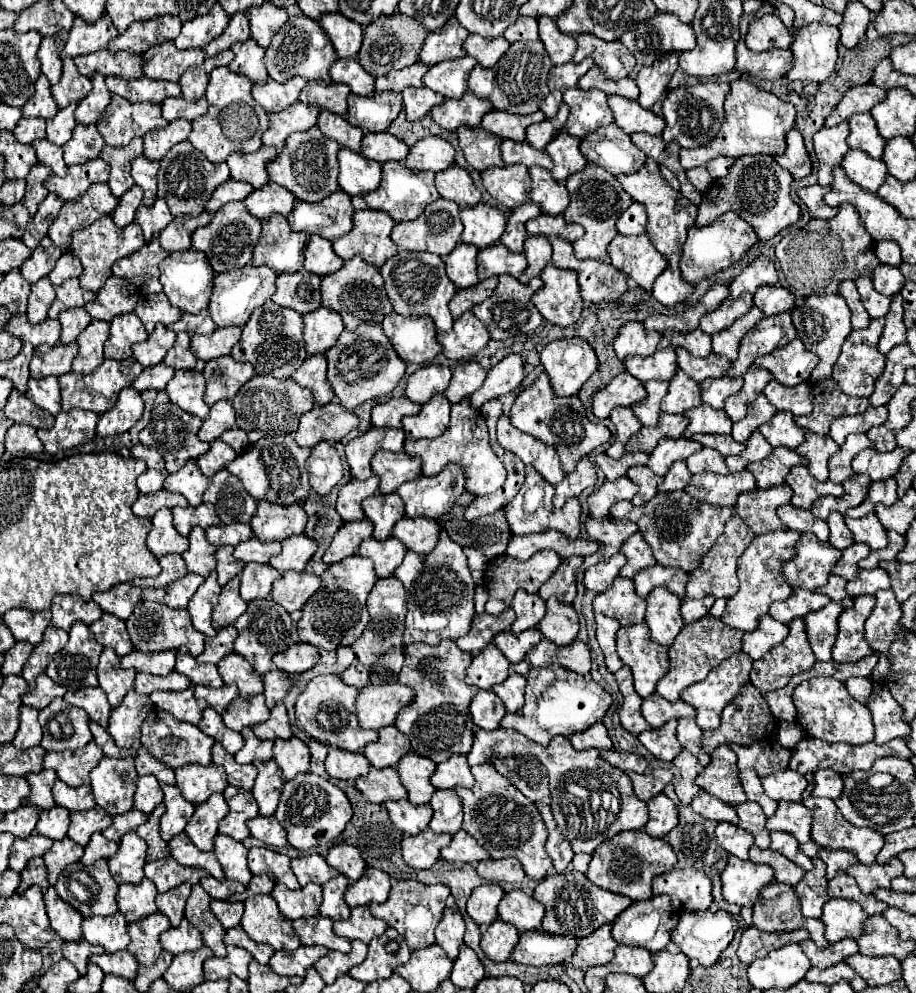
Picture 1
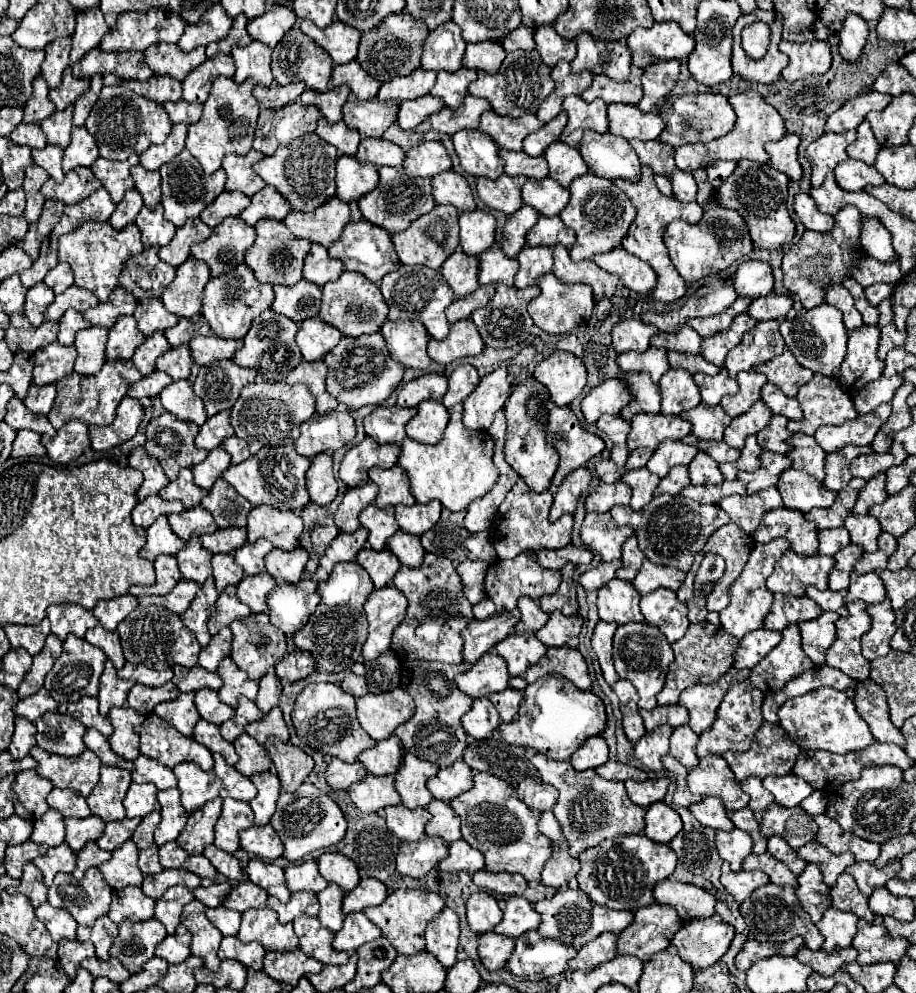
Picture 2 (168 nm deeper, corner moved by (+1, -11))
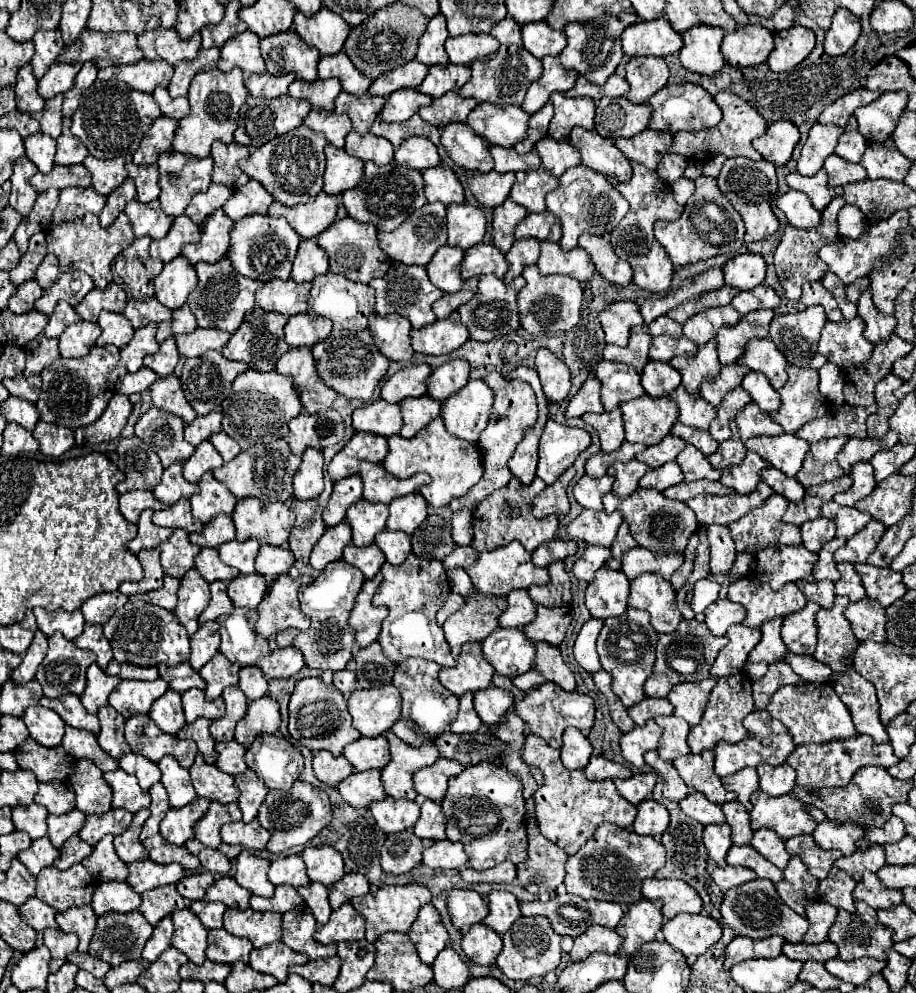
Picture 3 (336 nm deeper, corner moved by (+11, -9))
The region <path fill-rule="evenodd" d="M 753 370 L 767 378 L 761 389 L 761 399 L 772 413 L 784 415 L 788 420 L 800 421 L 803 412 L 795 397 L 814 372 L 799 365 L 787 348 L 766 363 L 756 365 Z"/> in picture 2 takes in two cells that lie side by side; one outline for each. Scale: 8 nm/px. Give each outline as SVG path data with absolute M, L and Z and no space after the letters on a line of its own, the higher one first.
M785 348L780 355L769 359L766 363L756 365L753 370L762 373L767 382L779 387L787 397L796 397L798 390L808 383L814 375L813 371L799 365L794 355Z
M766 382L761 389L762 402L771 409L773 414L784 415L788 420L800 421L803 416L797 399L794 397L787 397L779 387L773 383Z

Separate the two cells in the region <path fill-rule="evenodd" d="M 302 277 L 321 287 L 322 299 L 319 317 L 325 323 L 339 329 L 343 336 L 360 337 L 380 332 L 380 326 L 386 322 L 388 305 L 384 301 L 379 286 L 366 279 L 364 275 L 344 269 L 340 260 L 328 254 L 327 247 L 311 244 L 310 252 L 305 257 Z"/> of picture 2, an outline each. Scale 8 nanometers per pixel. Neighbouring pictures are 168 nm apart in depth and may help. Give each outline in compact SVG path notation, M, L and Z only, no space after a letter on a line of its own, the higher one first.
M311 244L310 252L305 257L302 277L321 287L330 281L338 279L345 271L340 260L328 254L327 247L320 244Z
M345 270L338 279L324 284L321 290L319 317L325 323L339 329L343 336L355 338L380 332L380 326L386 322L388 305L384 301L380 288L362 274Z

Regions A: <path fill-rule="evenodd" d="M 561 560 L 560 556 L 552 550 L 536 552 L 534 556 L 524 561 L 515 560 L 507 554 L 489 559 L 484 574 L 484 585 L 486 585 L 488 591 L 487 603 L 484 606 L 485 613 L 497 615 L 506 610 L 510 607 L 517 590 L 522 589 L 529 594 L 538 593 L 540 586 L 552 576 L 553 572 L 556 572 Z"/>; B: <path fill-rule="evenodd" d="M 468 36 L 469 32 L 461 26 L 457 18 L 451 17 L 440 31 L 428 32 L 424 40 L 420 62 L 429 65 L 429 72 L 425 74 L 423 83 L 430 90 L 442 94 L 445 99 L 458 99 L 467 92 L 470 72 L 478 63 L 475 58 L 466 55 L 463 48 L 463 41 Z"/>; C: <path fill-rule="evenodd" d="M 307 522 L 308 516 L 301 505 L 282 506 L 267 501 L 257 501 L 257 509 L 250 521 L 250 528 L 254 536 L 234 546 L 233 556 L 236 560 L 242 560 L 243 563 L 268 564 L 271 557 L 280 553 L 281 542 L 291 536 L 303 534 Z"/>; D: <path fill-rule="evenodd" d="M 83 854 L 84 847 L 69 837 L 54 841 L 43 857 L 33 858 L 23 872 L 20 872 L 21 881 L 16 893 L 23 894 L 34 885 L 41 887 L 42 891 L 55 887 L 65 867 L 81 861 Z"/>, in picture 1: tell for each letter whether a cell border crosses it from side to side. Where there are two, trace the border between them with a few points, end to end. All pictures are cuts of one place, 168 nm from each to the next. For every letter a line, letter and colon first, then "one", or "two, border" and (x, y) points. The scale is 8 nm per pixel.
A: one
B: two, border (465, 54), (463, 57), (439, 61), (429, 67)
C: two, border (254, 535), (263, 541), (278, 540), (280, 542)
D: two, border (43, 857), (42, 860), (46, 865), (47, 881), (50, 886)

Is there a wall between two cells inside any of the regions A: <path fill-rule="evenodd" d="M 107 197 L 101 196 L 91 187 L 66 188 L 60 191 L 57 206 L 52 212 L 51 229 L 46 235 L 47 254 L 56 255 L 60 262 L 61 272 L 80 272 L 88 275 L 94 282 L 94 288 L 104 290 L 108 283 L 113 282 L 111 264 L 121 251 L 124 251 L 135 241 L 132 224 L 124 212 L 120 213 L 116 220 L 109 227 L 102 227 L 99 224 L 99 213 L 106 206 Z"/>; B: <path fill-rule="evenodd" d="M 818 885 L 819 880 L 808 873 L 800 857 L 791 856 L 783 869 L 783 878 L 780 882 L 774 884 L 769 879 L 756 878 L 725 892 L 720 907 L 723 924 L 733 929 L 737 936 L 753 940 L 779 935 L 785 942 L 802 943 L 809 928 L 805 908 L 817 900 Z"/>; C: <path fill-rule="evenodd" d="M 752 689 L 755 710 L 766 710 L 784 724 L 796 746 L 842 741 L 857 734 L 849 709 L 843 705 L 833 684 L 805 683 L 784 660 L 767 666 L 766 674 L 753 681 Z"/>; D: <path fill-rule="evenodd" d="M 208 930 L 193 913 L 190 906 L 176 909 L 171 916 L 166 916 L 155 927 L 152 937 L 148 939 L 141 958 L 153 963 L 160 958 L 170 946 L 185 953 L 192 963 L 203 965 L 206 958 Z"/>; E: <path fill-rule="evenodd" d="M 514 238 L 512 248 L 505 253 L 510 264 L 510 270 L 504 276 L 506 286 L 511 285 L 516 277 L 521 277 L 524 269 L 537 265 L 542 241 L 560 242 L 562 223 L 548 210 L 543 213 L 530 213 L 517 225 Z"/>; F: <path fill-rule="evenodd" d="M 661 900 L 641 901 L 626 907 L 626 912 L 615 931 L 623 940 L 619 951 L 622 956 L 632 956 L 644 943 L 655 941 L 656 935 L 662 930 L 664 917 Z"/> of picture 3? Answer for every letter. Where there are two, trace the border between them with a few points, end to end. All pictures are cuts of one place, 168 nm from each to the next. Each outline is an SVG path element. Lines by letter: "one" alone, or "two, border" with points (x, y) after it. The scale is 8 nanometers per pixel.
A: two, border (98, 216), (95, 213), (87, 213), (84, 216), (67, 220), (51, 228)
B: two, border (775, 884), (779, 897), (796, 913), (804, 916)
C: two, border (802, 682), (782, 686), (771, 697), (765, 706), (766, 709)
D: two, border (171, 916), (173, 925), (171, 945)
E: two, border (515, 240), (532, 237), (540, 242)
F: one

